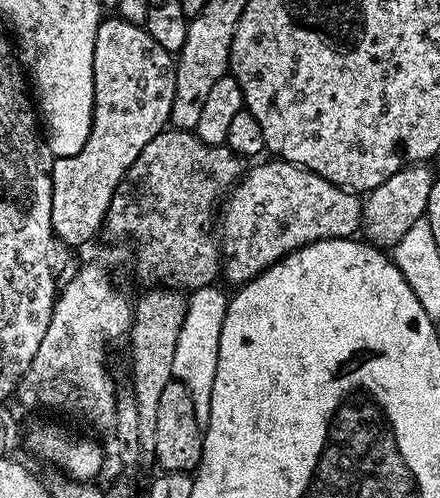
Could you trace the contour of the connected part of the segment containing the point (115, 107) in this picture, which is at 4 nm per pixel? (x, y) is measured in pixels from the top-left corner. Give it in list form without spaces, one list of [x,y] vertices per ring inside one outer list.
[[[118,18],[100,19],[93,46],[93,118],[89,138],[81,146],[81,154],[56,156],[51,162],[51,230],[63,244],[87,244],[104,227],[107,211],[115,191],[129,166],[137,162],[137,154],[168,127],[175,93],[176,61],[147,33],[146,27]]]

